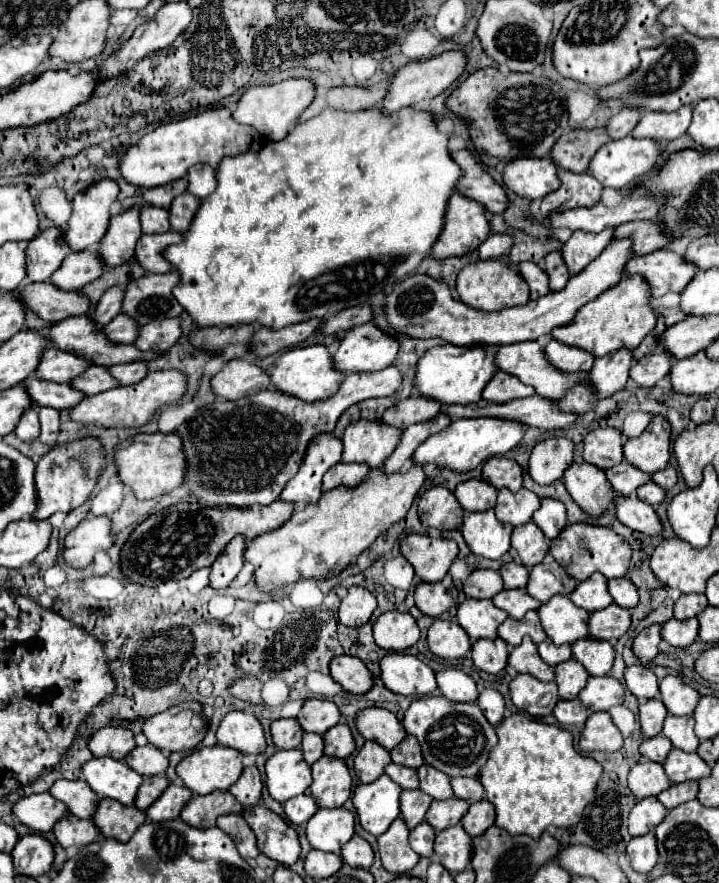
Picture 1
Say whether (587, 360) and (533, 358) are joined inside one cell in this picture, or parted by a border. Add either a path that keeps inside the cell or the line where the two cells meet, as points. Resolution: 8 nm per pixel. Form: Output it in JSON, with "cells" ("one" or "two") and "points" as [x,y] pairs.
{"cells":"two","points":[[543,347],[545,359],[553,367],[561,371],[562,374],[588,372]]}

